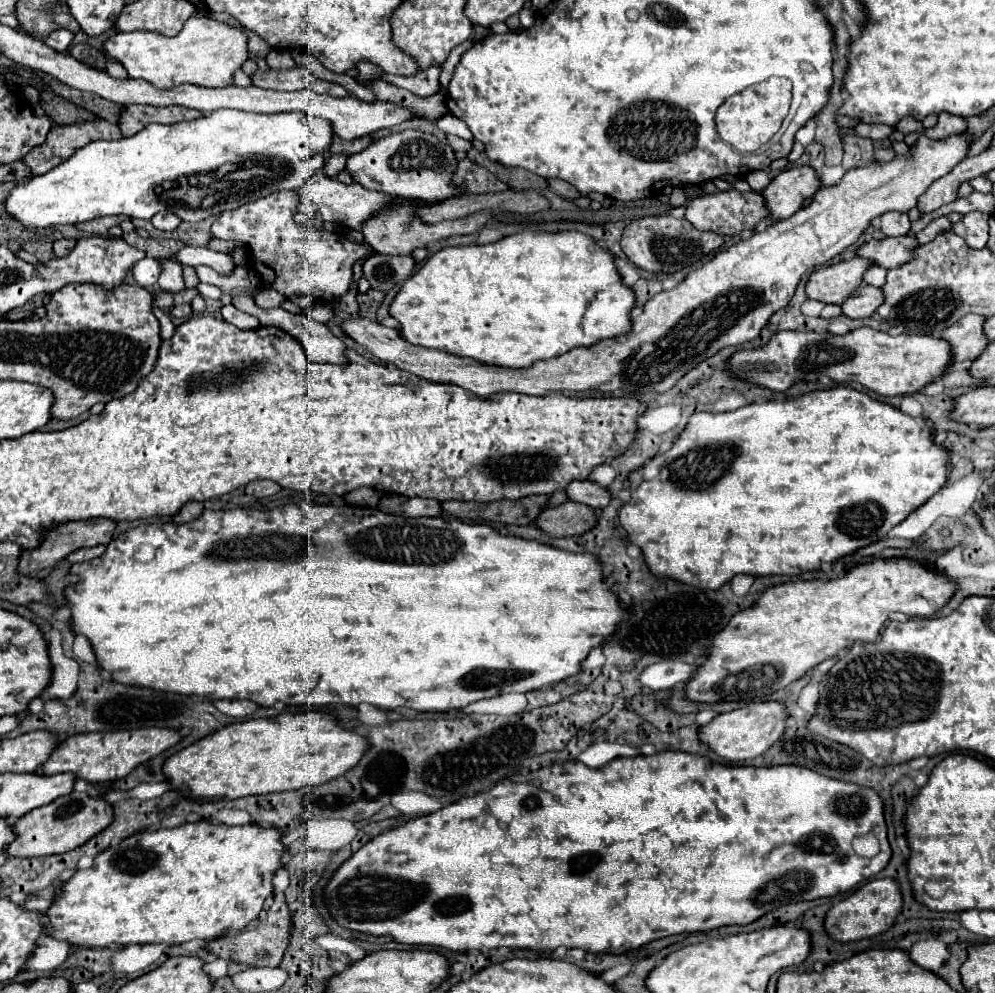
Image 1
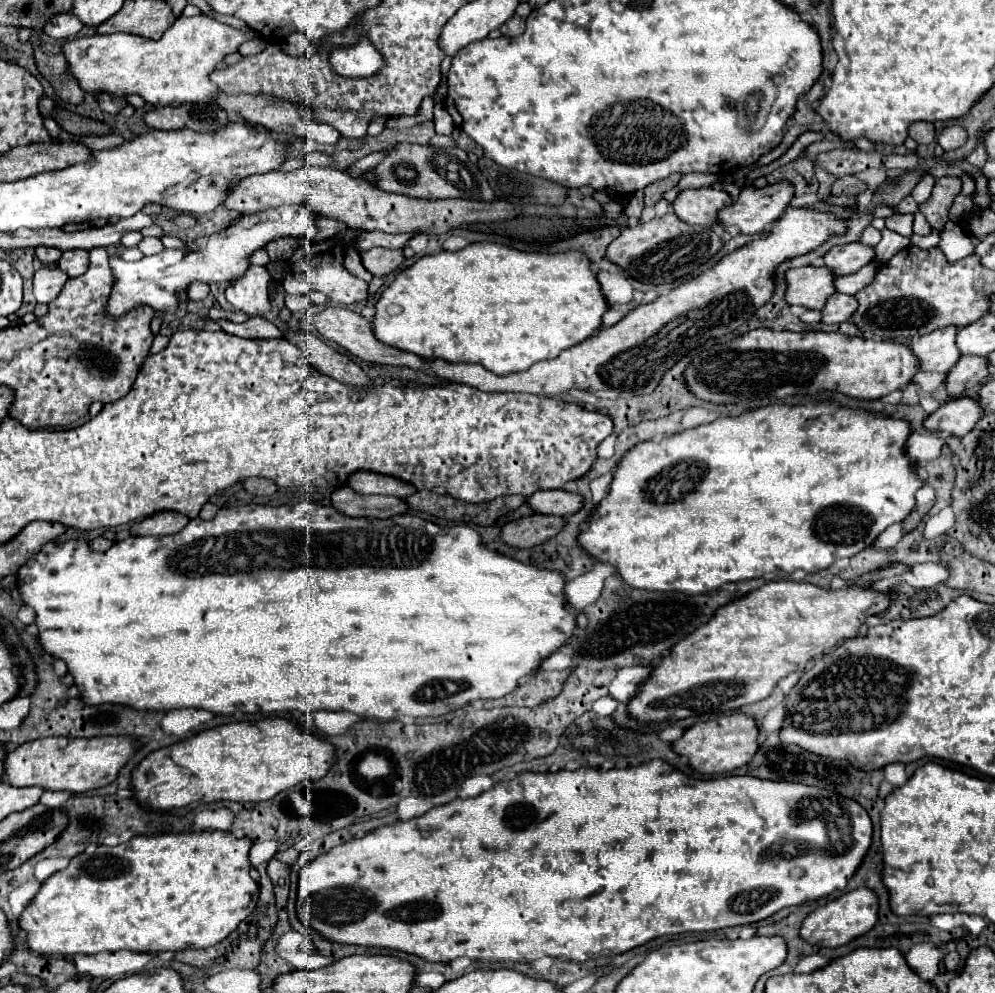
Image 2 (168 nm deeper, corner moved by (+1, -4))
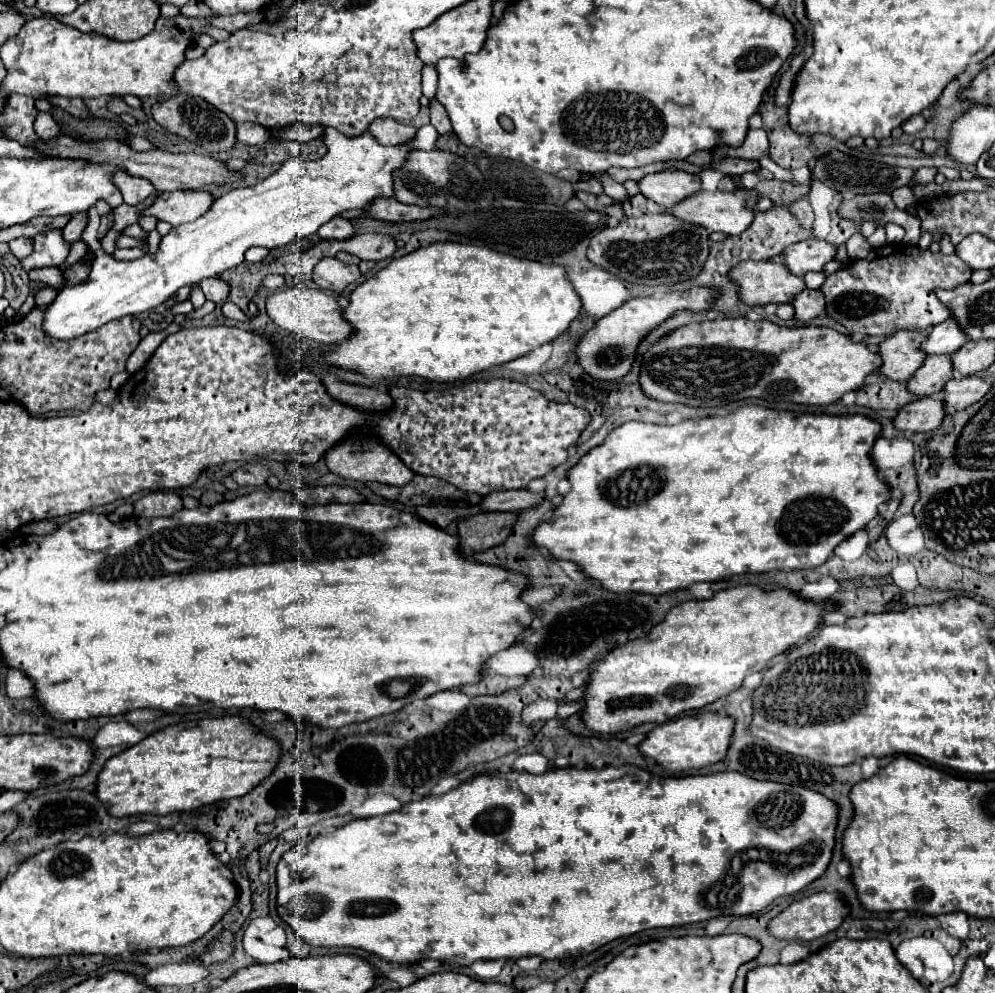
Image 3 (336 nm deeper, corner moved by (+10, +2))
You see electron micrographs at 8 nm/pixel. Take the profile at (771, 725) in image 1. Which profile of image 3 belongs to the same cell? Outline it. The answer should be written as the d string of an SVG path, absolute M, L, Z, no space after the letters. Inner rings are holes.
M697 712L691 716L681 716L677 720L665 722L661 726L655 726L639 744L639 750L641 754L645 754L647 758L653 758L659 766L663 766L671 774L697 770L725 758L731 732L733 732L733 720L729 716L713 714L713 712Z

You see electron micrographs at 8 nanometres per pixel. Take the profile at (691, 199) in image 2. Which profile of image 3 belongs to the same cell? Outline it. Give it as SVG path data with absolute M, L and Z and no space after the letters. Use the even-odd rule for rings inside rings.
M681 170L675 172L655 172L639 180L639 192L653 200L659 206L673 206L683 196L689 196L693 192L701 190L701 180L697 174L687 174Z

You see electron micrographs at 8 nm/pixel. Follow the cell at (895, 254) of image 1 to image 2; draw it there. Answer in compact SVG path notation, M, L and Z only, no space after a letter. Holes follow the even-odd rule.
M856 242L846 246L834 246L824 256L824 264L830 266L836 276L846 276L846 274L858 272L862 266L870 264L874 258L876 258L876 250L872 246Z

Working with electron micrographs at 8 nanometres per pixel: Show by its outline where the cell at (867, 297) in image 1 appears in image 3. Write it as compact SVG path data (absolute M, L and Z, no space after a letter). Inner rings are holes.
M805 288L805 292L799 292L791 302L795 308L795 320L807 322L807 320L817 318L825 310L823 302L825 302L825 298L821 296L819 290L807 290Z

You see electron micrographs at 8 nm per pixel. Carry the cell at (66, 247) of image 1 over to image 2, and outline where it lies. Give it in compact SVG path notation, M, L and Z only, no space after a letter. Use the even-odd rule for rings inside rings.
M46 246L36 248L36 258L40 258L42 264L56 264L60 256L62 256L62 250L58 248L46 248Z

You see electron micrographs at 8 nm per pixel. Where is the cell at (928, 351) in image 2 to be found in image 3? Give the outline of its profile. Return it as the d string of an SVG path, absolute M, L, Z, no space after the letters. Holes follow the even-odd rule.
M895 332L893 336L885 338L877 352L883 360L883 364L879 366L877 374L889 378L889 380L897 380L897 382L905 382L909 380L909 376L913 374L913 370L917 370L917 366L921 366L921 360L925 360L925 356L921 356L921 352L917 352L917 340L921 340L921 332Z

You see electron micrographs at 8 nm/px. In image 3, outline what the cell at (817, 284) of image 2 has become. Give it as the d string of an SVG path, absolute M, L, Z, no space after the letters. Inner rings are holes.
M777 260L739 262L729 278L739 286L739 300L747 306L789 302L797 292L805 290L805 282Z

